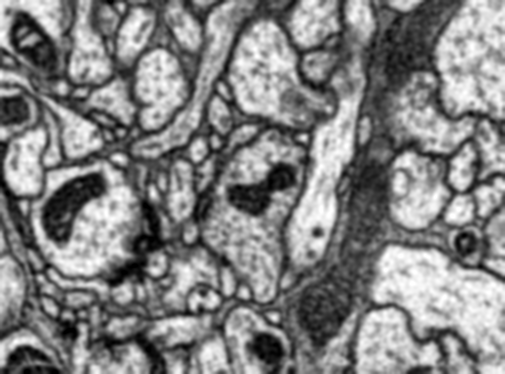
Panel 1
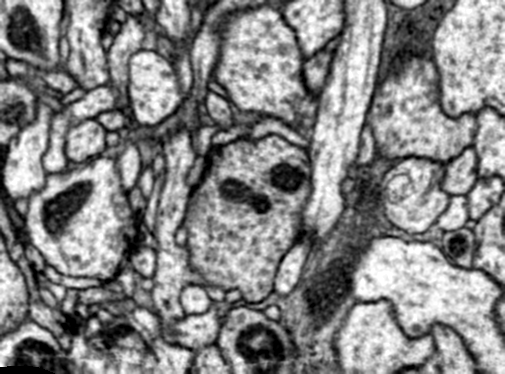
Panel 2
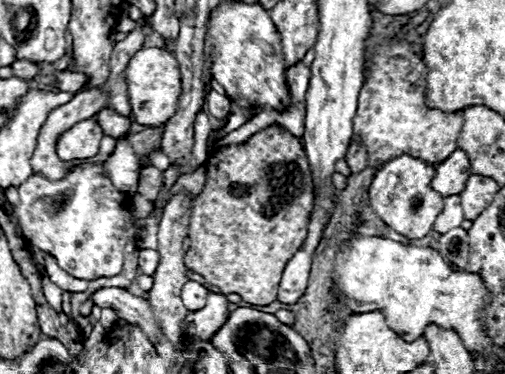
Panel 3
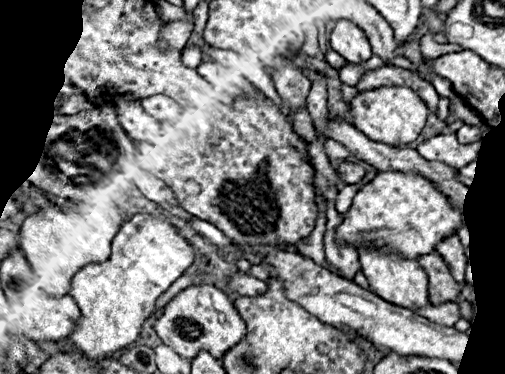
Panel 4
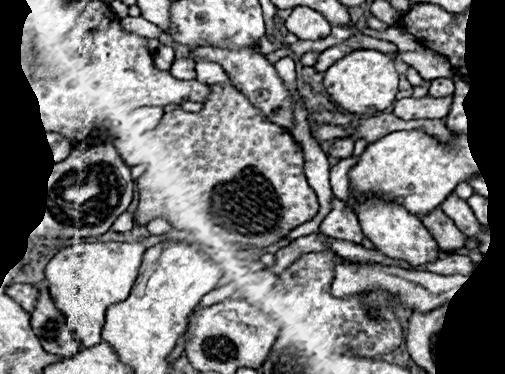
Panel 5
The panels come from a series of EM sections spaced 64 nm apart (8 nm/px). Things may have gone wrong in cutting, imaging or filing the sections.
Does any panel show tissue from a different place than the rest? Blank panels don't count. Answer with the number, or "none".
none

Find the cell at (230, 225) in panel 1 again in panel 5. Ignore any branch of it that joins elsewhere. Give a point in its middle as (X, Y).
(249, 180)

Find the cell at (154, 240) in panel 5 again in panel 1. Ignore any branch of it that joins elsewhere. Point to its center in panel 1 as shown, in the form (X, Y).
(385, 349)

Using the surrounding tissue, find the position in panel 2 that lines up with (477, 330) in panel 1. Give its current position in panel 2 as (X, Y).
(475, 330)

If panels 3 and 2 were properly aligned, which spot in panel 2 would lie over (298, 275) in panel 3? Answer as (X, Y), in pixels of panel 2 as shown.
(294, 267)

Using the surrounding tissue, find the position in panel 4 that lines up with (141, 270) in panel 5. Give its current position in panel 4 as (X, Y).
(127, 230)

